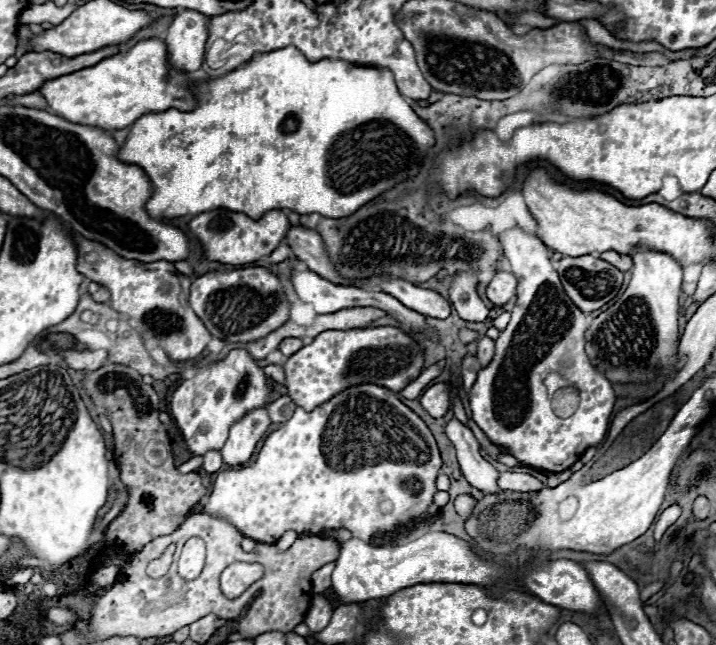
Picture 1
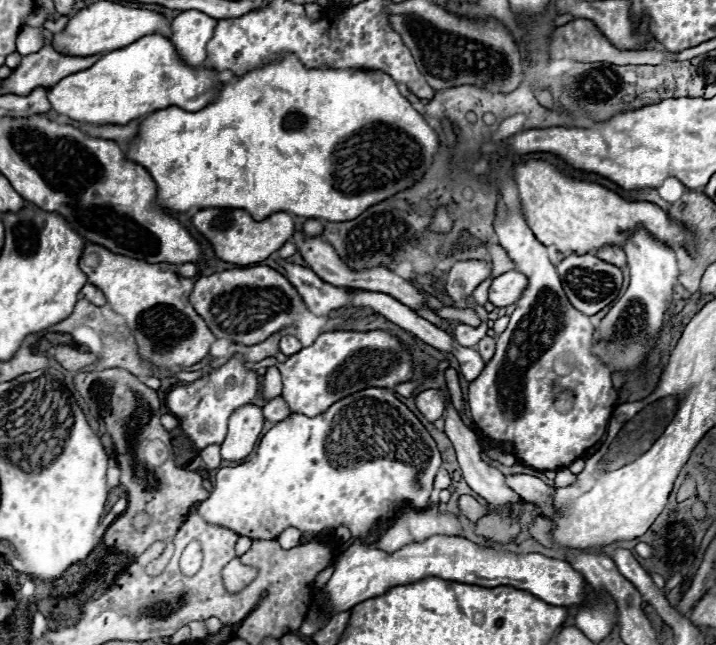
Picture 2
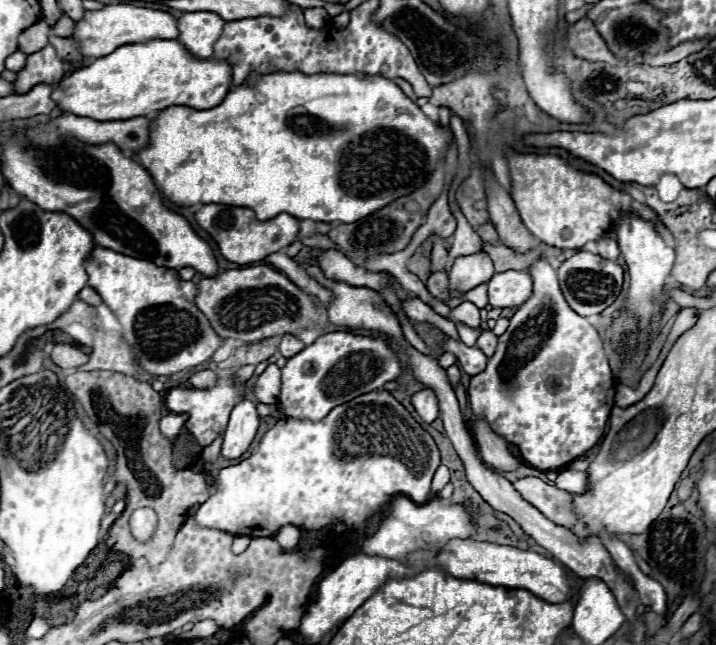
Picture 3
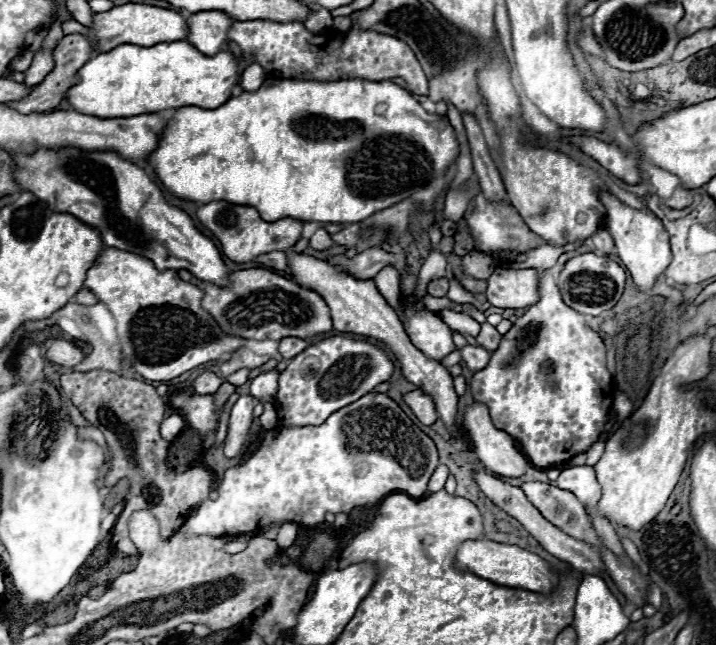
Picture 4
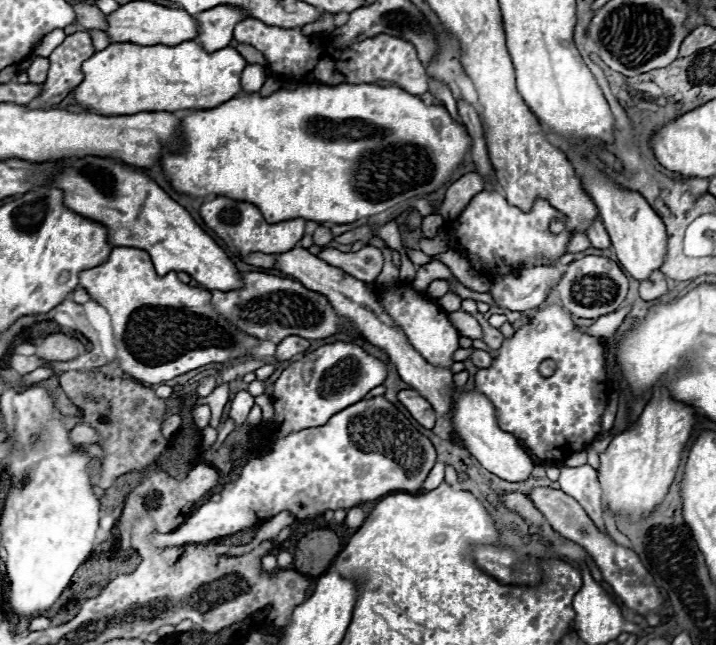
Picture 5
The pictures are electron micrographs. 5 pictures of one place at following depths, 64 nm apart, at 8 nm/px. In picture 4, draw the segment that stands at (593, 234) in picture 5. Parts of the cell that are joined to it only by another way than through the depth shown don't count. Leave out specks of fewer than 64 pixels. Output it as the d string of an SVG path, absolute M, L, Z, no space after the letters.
M600 228L594 236L592 236L592 242L594 242L594 246L602 252L602 254L614 254L616 250L614 250L614 240L612 240L612 236L610 236L610 232L606 230L606 228Z

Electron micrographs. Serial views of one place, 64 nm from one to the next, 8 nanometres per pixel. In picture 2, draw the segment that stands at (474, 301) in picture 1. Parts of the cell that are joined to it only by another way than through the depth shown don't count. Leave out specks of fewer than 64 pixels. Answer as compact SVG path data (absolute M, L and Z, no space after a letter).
M464 260L452 266L452 270L448 272L448 280L446 280L446 292L452 298L454 306L472 308L480 320L486 320L488 312L472 300L472 292L484 280L484 272L490 272L490 268L484 262Z

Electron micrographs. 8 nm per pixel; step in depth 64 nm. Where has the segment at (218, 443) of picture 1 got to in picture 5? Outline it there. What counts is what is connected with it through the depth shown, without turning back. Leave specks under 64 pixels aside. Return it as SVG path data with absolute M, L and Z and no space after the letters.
M196 404L192 408L192 418L194 418L194 424L202 430L210 424L210 406L208 404Z

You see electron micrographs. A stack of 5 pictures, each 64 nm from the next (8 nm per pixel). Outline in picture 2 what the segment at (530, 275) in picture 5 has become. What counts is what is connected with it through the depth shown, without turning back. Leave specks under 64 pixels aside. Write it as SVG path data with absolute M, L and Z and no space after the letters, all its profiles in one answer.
M510 270L510 272L504 272L492 280L488 298L494 306L504 308L504 306L516 304L524 288L526 288L526 276L518 270Z

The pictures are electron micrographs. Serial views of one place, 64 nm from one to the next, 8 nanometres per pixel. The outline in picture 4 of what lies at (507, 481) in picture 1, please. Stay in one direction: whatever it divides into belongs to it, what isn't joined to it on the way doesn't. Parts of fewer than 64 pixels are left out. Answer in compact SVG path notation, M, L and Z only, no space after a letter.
M524 482L520 488L524 490L526 498L530 498L530 502L542 512L542 516L554 526L578 540L600 544L600 538L596 536L582 502L578 502L574 494L544 482Z

